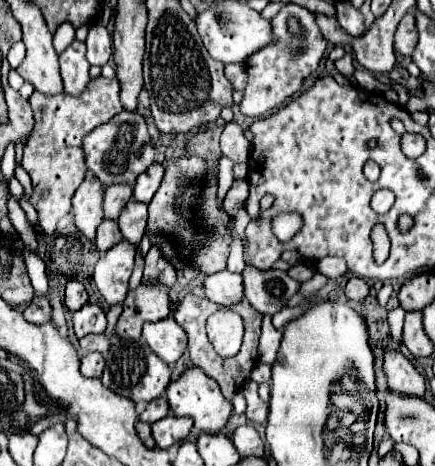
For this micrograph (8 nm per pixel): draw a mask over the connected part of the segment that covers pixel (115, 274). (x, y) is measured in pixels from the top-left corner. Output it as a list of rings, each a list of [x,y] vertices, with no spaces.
[[[123,239],[113,245],[95,265],[93,281],[109,305],[123,303],[127,295],[127,283],[133,271],[133,257],[135,245]]]

